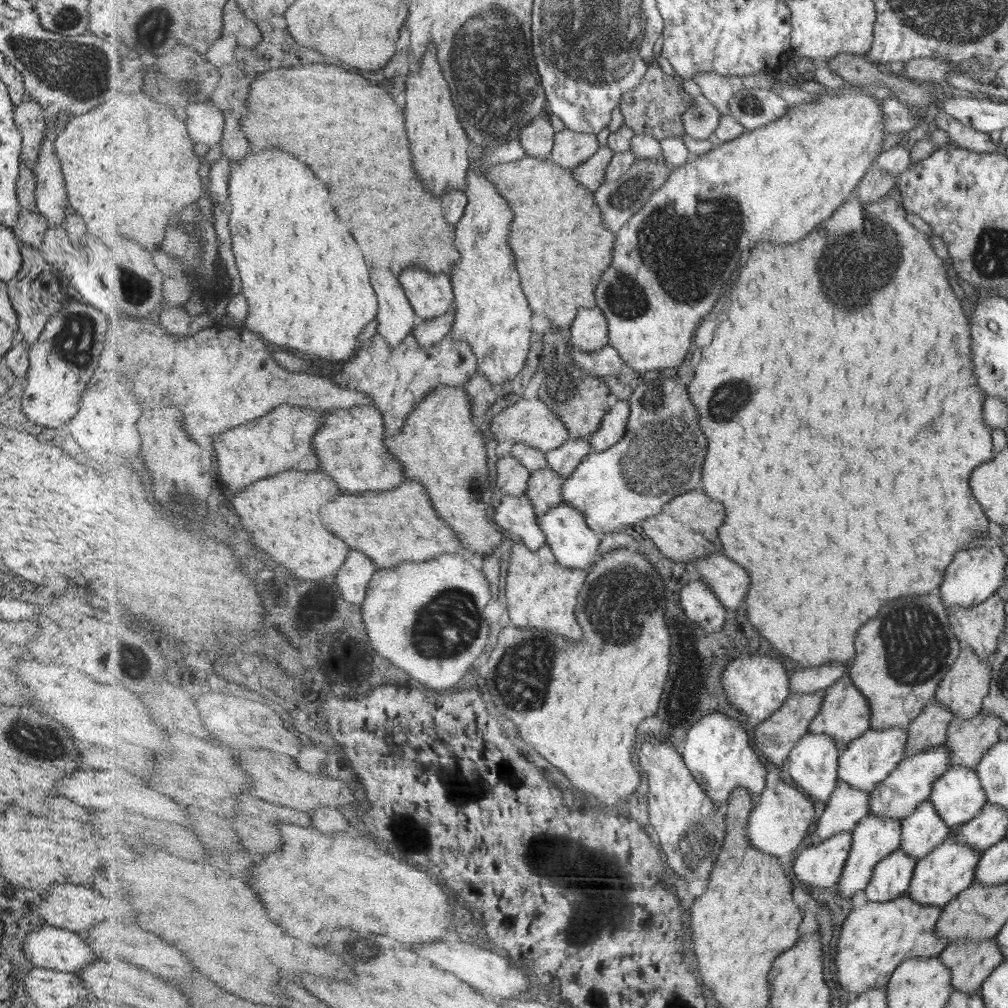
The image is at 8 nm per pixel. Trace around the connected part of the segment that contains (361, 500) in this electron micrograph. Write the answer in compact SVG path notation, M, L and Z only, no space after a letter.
M405 480L405 484L389 492L389 498L383 492L337 496L323 508L320 516L329 532L341 536L351 548L363 550L379 569L411 560L425 562L445 553L465 552L456 530L433 508L427 487L418 480Z

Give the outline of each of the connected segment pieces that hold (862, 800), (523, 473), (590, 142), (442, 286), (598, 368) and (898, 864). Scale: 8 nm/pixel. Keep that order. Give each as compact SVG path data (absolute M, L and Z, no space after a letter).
M839 779L836 791L832 794L832 798L825 803L825 810L816 824L815 836L819 837L819 842L829 840L832 836L845 831L853 832L860 820L870 814L871 799L872 793L855 788L843 779Z
M510 454L498 459L496 484L507 495L525 495L530 488L532 472Z
M566 127L556 133L550 159L573 170L589 160L599 149L599 138L595 134L577 132Z
M413 267L405 269L399 277L406 295L409 297L416 314L419 316L419 321L444 315L455 306L456 293L452 277L449 273L445 274L443 271L432 273L425 268Z
M610 344L600 348L599 351L585 352L579 347L573 347L573 358L583 366L587 368L591 374L595 374L596 377L603 376L617 376L618 370L621 370L625 364L625 361L621 359L619 351Z
M903 850L893 852L875 868L873 880L865 890L868 900L889 902L907 894L917 863L918 860L905 854Z

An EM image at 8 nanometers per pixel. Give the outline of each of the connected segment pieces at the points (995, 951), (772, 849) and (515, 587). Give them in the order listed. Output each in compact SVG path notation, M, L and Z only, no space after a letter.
M995 937L980 941L963 939L965 942L951 942L939 957L952 970L953 990L977 995L984 980L1005 958Z
M784 782L774 788L765 789L756 800L748 824L748 836L751 845L777 858L793 854L805 840L811 824L815 820L815 804L799 786L789 786Z
M515 541L510 557L506 596L509 614L517 626L563 634L571 640L581 640L583 630L575 616L582 588L588 579L583 569L564 567L555 556L552 546L545 543L539 550L530 549L525 543Z

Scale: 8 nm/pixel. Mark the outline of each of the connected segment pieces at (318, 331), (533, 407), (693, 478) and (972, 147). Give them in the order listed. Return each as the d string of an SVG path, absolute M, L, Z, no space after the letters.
M263 150L263 152L251 152L247 154L241 162L233 162L231 164L231 176L229 179L229 205L230 205L230 230L232 239L232 250L235 256L236 266L240 274L242 282L241 292L245 293L249 303L248 317L244 324L248 330L255 333L261 332L265 338L269 338L271 342L279 344L279 346L291 346L291 348L299 348L303 352L311 352L317 354L321 358L329 358L329 360L345 360L353 359L361 346L359 342L359 332L363 332L363 328L378 316L378 296L374 286L371 286L371 278L369 278L369 266L365 264L363 252L359 248L359 244L355 242L355 238L351 236L351 232L347 230L347 226L341 222L341 218L337 216L333 202L331 202L331 192L329 188L315 176L315 172L301 162L297 156L289 154L289 152L281 152L281 150Z
M523 395L521 398L515 398L491 421L490 430L495 435L497 442L507 440L512 440L515 444L524 442L530 447L538 448L547 453L561 448L570 439L570 431L564 421L538 397L529 398Z
M677 378L653 380L649 386L639 384L637 398L639 402L630 400L631 417L624 439L607 451L587 455L563 485L565 502L584 512L589 526L600 535L619 531L619 528L629 524L641 524L649 516L659 514L669 500L676 500L677 496L684 496L701 484L709 440L699 426L699 414L691 402L687 386L683 386Z
M939 113L934 123L937 129L948 133L950 138L948 144L953 144L954 147L980 153L988 153L996 149L996 144L991 142L988 133L979 132L972 126L964 125L955 120L951 114Z

